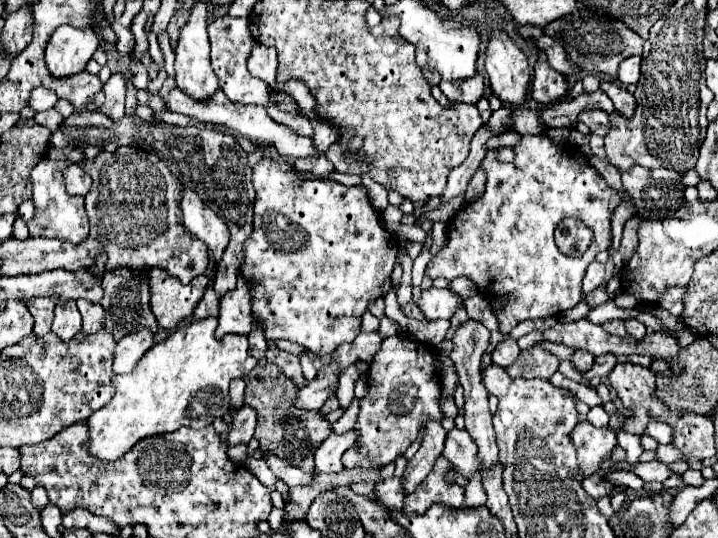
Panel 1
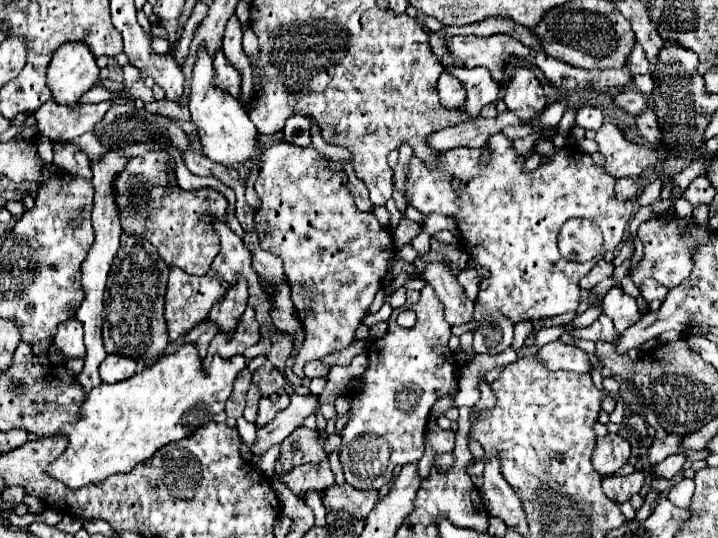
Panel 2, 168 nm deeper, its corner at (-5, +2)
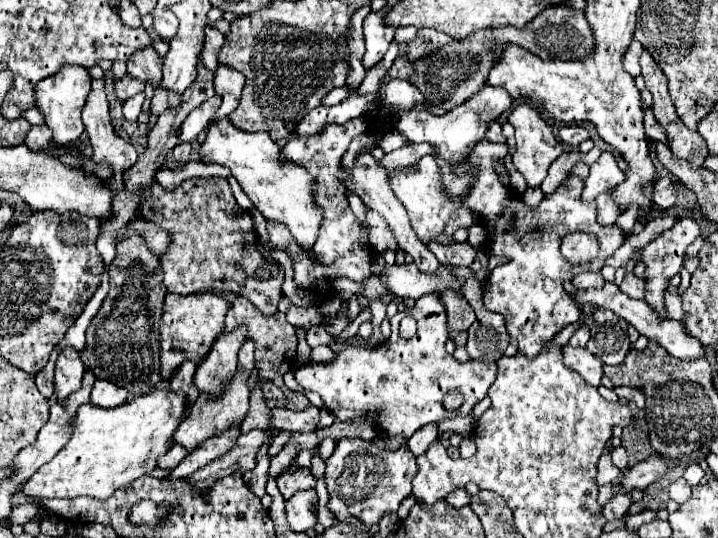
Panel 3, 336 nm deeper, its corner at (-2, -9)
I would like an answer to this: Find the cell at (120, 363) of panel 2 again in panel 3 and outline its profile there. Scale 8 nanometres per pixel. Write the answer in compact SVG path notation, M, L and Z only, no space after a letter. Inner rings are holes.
M96 381L94 383L90 403L94 403L96 407L110 409L110 407L120 407L126 401L128 401L128 391L126 389L116 387L110 381Z

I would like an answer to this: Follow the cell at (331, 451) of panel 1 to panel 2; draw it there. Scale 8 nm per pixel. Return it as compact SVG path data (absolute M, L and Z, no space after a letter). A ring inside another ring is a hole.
M321 460L321 464L303 464L301 468L295 468L287 474L275 476L279 482L289 486L295 494L307 492L307 490L325 490L335 484L335 474L329 466L329 460Z

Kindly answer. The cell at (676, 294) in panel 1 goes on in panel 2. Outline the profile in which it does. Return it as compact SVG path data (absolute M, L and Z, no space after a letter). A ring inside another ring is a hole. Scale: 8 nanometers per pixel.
M645 280L643 284L641 284L641 296L647 300L647 302L651 302L651 300L665 300L665 296L669 294L669 288L665 288L663 284L659 284L659 282L655 282L655 280Z

